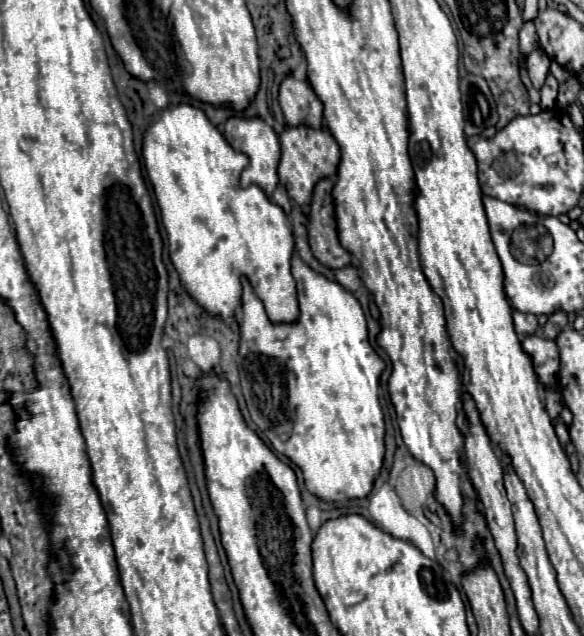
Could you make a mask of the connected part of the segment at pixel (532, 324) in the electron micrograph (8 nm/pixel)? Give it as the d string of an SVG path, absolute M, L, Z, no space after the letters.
M514 309L514 327L518 335L532 335L538 331L538 319L530 313L522 313Z

